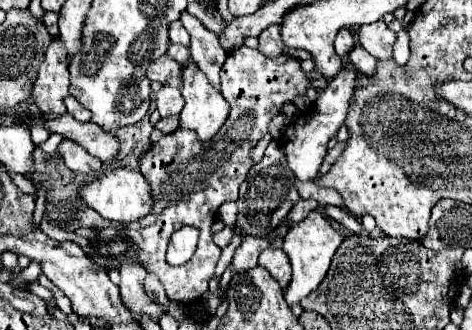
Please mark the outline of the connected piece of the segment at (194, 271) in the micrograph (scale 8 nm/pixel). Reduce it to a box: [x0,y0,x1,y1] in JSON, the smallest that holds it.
[96,45,310,303]

